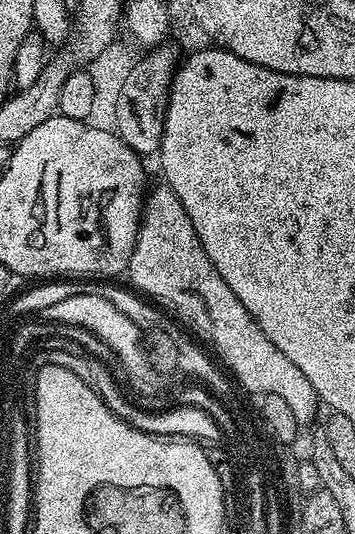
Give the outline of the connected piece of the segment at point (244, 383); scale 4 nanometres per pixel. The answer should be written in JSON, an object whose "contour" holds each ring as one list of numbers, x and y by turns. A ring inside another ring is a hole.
{"contour":[[158,184,146,193,141,227,131,252,127,278,146,299,174,315,185,310,185,290,194,294,205,309,209,338,221,357,220,365,228,371,233,382,249,396,270,394,281,397,291,407,298,427,305,428,316,416,319,399,315,388,311,388,311,380,307,380,307,376,303,376,303,372,299,372,299,368,295,368,295,364,291,364,291,360,287,360,287,356,267,340,247,308,239,304,239,296,227,288,227,280,215,272,215,264,211,264,187,212,183,212,183,204,179,204,170,186]]}

